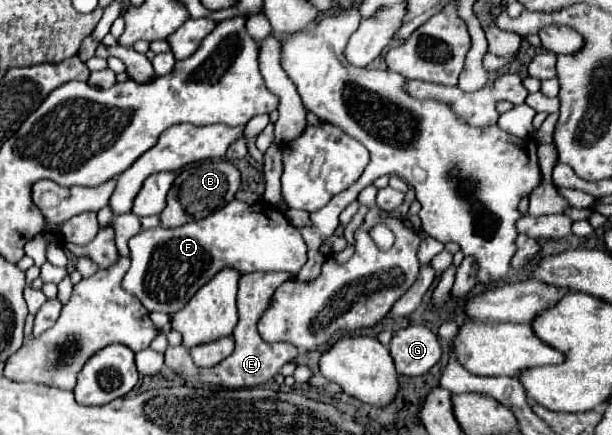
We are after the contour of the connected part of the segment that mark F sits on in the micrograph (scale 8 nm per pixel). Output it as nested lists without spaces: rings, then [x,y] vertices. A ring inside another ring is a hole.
[[[231,201],[223,209],[211,213],[205,219],[191,221],[177,229],[165,229],[161,225],[139,231],[129,241],[129,255],[131,267],[123,277],[123,289],[133,293],[147,311],[163,311],[167,315],[177,313],[187,301],[221,269],[231,267],[239,273],[253,273],[253,271],[300,271],[307,261],[307,245],[297,227],[293,227],[287,217],[269,203],[269,213],[259,207],[251,207],[245,201]]]

